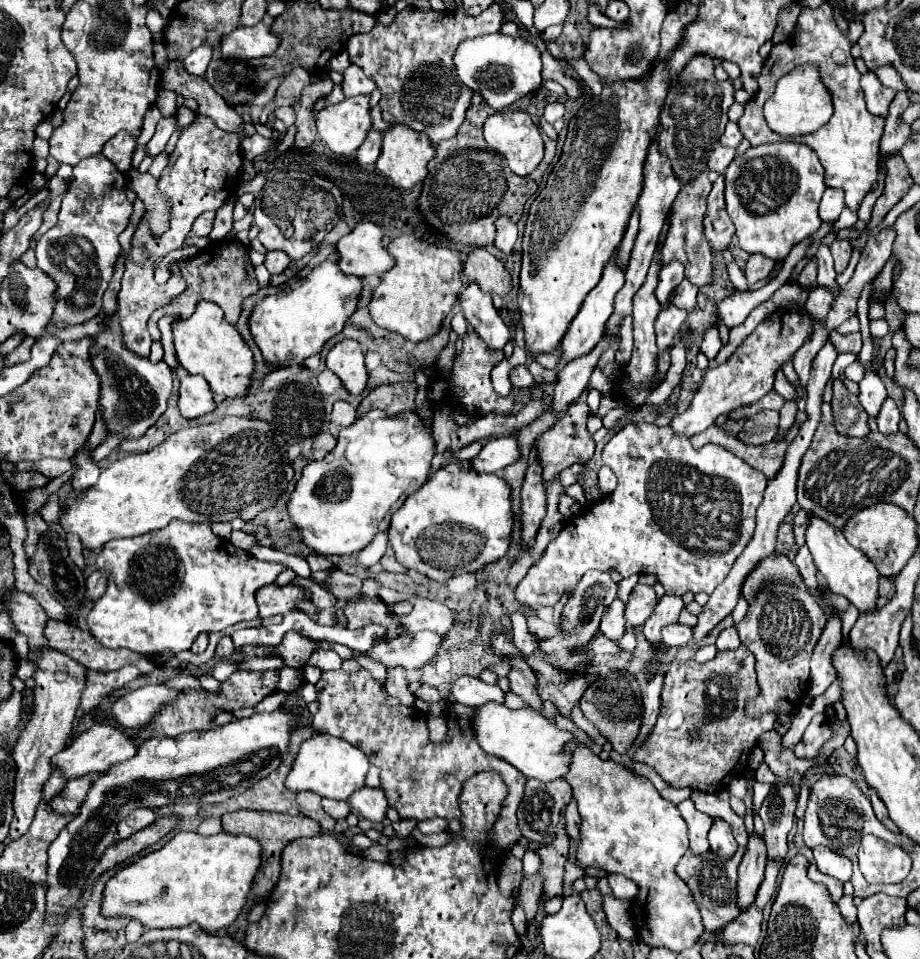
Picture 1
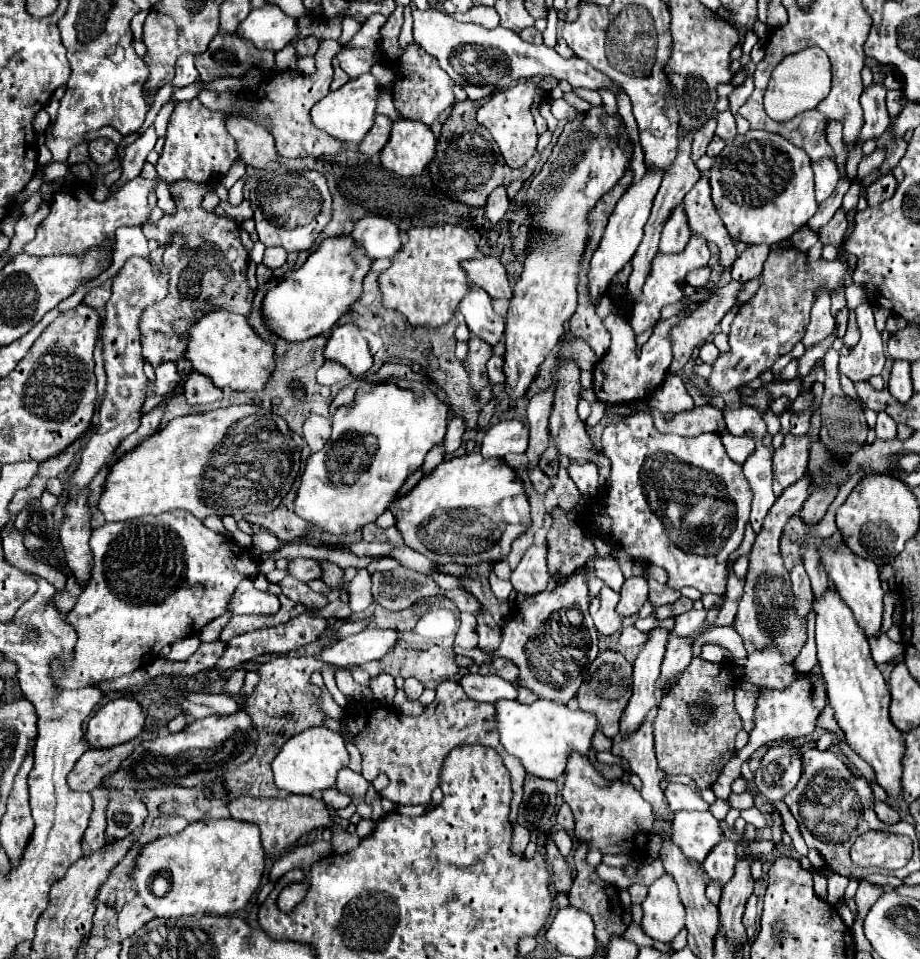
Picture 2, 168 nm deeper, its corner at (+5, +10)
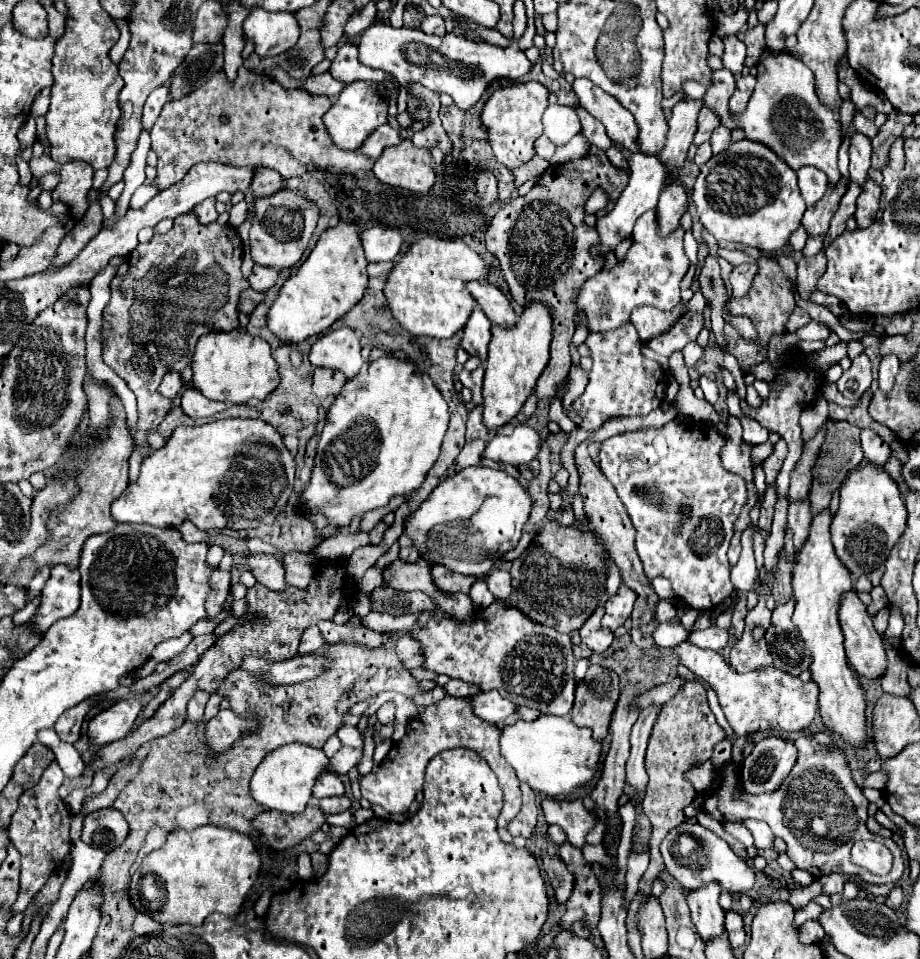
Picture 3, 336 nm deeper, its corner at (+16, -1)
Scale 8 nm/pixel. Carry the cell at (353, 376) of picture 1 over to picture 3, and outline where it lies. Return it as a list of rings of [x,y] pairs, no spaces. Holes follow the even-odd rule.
[[[350,328],[326,332],[326,336],[318,338],[310,350],[310,362],[314,366],[338,370],[350,380],[328,410],[326,424],[318,442],[318,452],[314,458],[314,470],[310,482],[300,492],[298,508],[306,512],[322,508],[326,510],[326,518],[332,520],[338,528],[350,526],[352,518],[358,514],[366,514],[374,508],[386,506],[388,500],[396,494],[408,496],[410,492],[420,488],[428,470],[440,454],[440,444],[450,418],[448,404],[438,392],[438,388],[432,384],[432,380],[428,380],[428,374],[420,376],[416,368],[412,368],[412,362],[400,362],[390,356],[378,358],[370,362],[364,370],[360,370],[364,366],[360,350],[360,340]]]

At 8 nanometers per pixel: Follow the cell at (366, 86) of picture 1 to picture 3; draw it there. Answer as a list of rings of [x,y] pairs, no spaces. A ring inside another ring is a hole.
[[[346,42],[340,46],[336,58],[332,60],[332,66],[328,70],[332,78],[336,78],[342,84],[350,84],[354,80],[368,80],[368,82],[382,82],[387,80],[389,74],[382,70],[374,70],[358,60],[358,46],[352,42]]]

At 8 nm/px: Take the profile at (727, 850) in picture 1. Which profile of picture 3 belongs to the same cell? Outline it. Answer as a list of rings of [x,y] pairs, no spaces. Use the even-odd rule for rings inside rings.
[[[710,880],[708,884],[688,892],[692,922],[698,934],[704,938],[704,942],[724,930],[724,910],[720,908],[718,898],[720,898],[718,880]]]

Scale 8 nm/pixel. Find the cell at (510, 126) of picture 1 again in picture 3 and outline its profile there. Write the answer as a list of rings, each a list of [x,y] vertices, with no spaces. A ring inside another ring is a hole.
[[[522,82],[498,88],[480,114],[480,124],[486,130],[486,138],[498,164],[514,170],[534,156],[534,142],[542,134],[542,114],[548,106],[548,90],[540,82]]]

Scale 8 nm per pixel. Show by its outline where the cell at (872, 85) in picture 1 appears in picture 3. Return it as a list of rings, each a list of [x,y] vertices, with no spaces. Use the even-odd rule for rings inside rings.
[[[854,132],[850,140],[850,180],[860,184],[866,180],[870,170],[870,138]]]

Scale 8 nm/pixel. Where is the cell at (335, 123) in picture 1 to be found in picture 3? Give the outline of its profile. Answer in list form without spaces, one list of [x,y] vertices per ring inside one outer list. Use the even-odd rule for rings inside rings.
[[[356,80],[352,84],[348,84],[340,92],[338,100],[324,114],[324,126],[326,126],[332,142],[342,150],[358,150],[372,130],[376,130],[380,124],[386,124],[388,98],[390,98],[390,92],[386,90],[384,84],[364,82],[364,80]]]

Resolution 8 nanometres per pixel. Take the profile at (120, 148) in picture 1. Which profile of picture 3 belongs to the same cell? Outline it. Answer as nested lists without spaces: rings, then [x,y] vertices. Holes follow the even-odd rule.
[[[72,160],[62,166],[60,184],[52,192],[52,200],[60,200],[72,208],[76,218],[84,216],[88,208],[88,192],[92,188],[94,168],[84,160]]]

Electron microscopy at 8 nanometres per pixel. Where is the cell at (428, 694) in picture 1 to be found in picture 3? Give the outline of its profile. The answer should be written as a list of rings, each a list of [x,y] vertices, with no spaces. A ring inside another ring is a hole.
[[[386,702],[386,704],[382,704],[382,706],[378,708],[376,718],[378,718],[378,722],[380,722],[380,724],[394,724],[394,720],[396,720],[394,712],[396,712],[394,702]]]

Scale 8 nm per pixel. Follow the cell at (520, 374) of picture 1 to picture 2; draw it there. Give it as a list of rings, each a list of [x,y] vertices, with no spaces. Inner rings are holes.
[[[493,355],[489,361],[487,361],[487,375],[489,375],[489,383],[491,385],[499,385],[499,383],[505,383],[505,375],[503,375],[503,357],[497,357]]]

